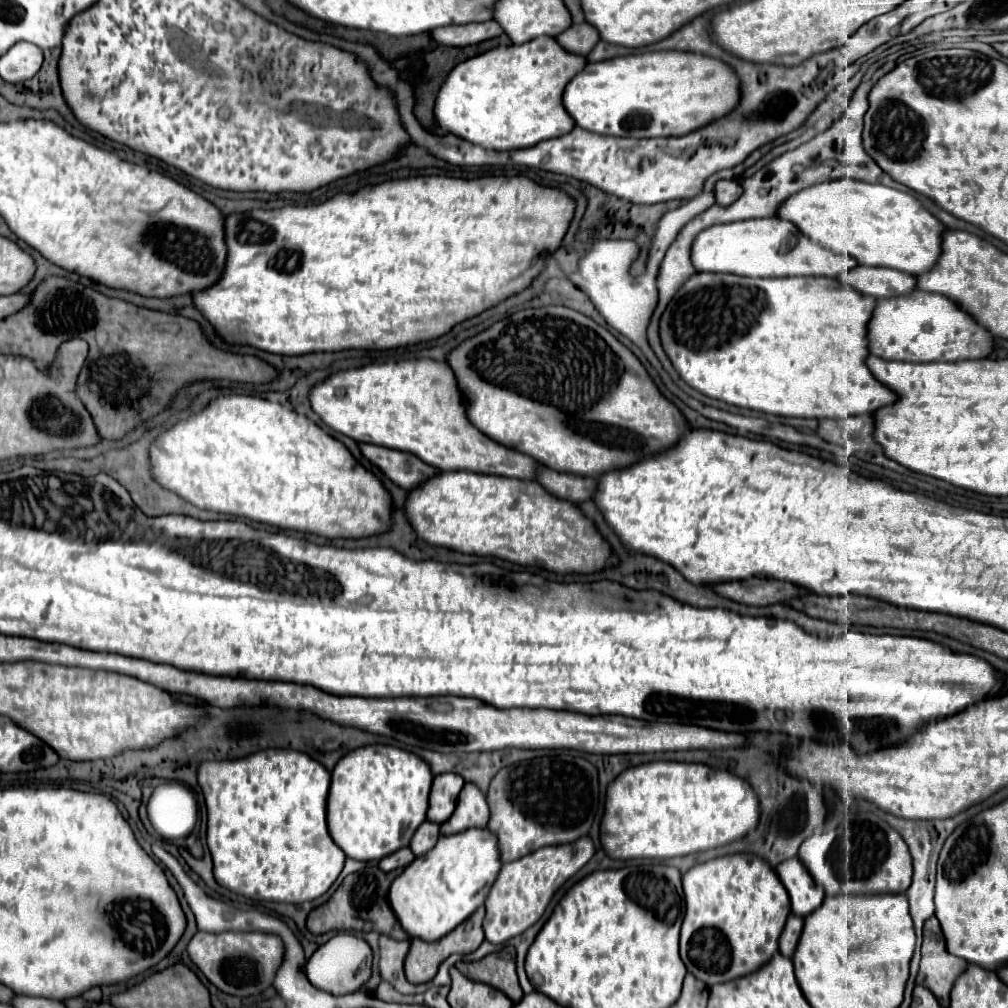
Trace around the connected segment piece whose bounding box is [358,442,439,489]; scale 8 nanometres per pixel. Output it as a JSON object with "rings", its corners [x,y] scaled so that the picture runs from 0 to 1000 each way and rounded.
{"rings":[[[355,439],[358,451],[364,457],[368,457],[372,463],[376,463],[376,467],[384,475],[388,475],[394,483],[400,483],[400,485],[414,483],[420,475],[426,475],[436,465],[426,463],[425,460],[422,460],[418,455],[414,455],[408,448],[400,449],[372,440]]]}

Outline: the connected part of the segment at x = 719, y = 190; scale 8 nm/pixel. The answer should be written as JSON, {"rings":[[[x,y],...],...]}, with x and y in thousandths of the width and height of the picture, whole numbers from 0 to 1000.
{"rings":[[[711,180],[709,182],[709,201],[715,205],[725,203],[729,197],[735,195],[735,184],[731,180]]]}

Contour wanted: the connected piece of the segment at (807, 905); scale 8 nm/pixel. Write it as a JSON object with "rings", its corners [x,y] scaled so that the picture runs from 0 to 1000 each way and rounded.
{"rings":[[[791,850],[773,856],[769,864],[785,890],[785,900],[789,908],[801,910],[816,896],[816,882],[809,878],[803,864]]]}

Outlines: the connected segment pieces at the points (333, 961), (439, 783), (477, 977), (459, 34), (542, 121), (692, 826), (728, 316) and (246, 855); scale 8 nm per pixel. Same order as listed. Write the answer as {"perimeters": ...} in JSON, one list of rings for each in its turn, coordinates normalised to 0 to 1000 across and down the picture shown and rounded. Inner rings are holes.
{"perimeters":[[[[338,926],[338,928],[328,930],[322,938],[318,938],[309,947],[309,951],[303,957],[303,967],[309,973],[309,977],[313,977],[314,981],[330,985],[330,987],[342,987],[342,985],[354,983],[366,971],[368,967],[366,953],[368,953],[366,938],[356,930]]],[[[451,767],[434,769],[430,773],[430,781],[428,781],[424,813],[430,816],[441,816],[447,811],[447,807],[451,805],[453,791],[455,791],[459,779],[461,779],[459,771],[455,771]]],[[[507,938],[479,949],[477,953],[455,953],[451,959],[461,969],[475,975],[483,975],[499,983],[509,995],[513,995],[519,989],[519,983],[511,965],[511,941]]],[[[487,19],[479,23],[463,23],[463,25],[443,25],[434,27],[426,33],[426,37],[436,45],[447,45],[447,47],[463,47],[473,45],[477,41],[495,37],[499,29]]],[[[535,37],[519,45],[491,47],[449,66],[434,90],[430,116],[445,134],[453,134],[455,138],[461,138],[483,150],[519,148],[535,140],[561,134],[570,126],[570,122],[566,116],[563,116],[563,110],[557,104],[557,92],[559,86],[580,66],[580,63],[580,57],[563,53],[549,37]]],[[[648,755],[618,765],[602,781],[596,836],[608,852],[664,852],[733,834],[737,828],[749,824],[749,816],[753,816],[753,793],[749,793],[749,785],[745,785],[745,779],[739,773],[695,757]]],[[[689,271],[686,273],[678,285],[670,291],[670,295],[664,299],[662,307],[656,313],[654,318],[654,336],[658,342],[658,348],[666,356],[670,368],[674,374],[693,390],[719,398],[723,402],[731,402],[737,406],[749,406],[765,412],[777,412],[777,414],[801,414],[801,416],[832,416],[842,412],[856,412],[866,410],[872,404],[878,404],[888,398],[888,390],[884,390],[876,380],[872,380],[864,368],[858,362],[860,348],[860,318],[864,316],[864,309],[868,305],[868,297],[854,293],[842,283],[834,283],[830,277],[822,275],[775,275],[775,277],[747,277],[747,275],[733,275],[733,273],[721,273],[721,271]]],[[[263,743],[233,755],[203,755],[197,761],[197,779],[205,799],[205,838],[211,850],[213,874],[247,892],[275,896],[303,896],[326,884],[340,862],[342,846],[324,824],[322,803],[328,769],[305,747]]]]}

